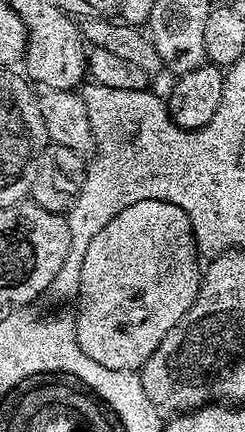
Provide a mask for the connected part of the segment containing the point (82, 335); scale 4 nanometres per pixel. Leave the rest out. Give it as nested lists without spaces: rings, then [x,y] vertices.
[[[143,199],[122,209],[122,213],[118,213],[118,217],[114,217],[110,225],[106,225],[102,233],[90,241],[86,261],[82,261],[78,292],[80,304],[74,314],[76,340],[82,353],[98,361],[98,365],[106,365],[106,369],[139,372],[154,349],[158,349],[162,337],[166,337],[166,333],[182,321],[190,305],[194,305],[202,278],[202,263],[199,261],[192,226],[178,205]]]

